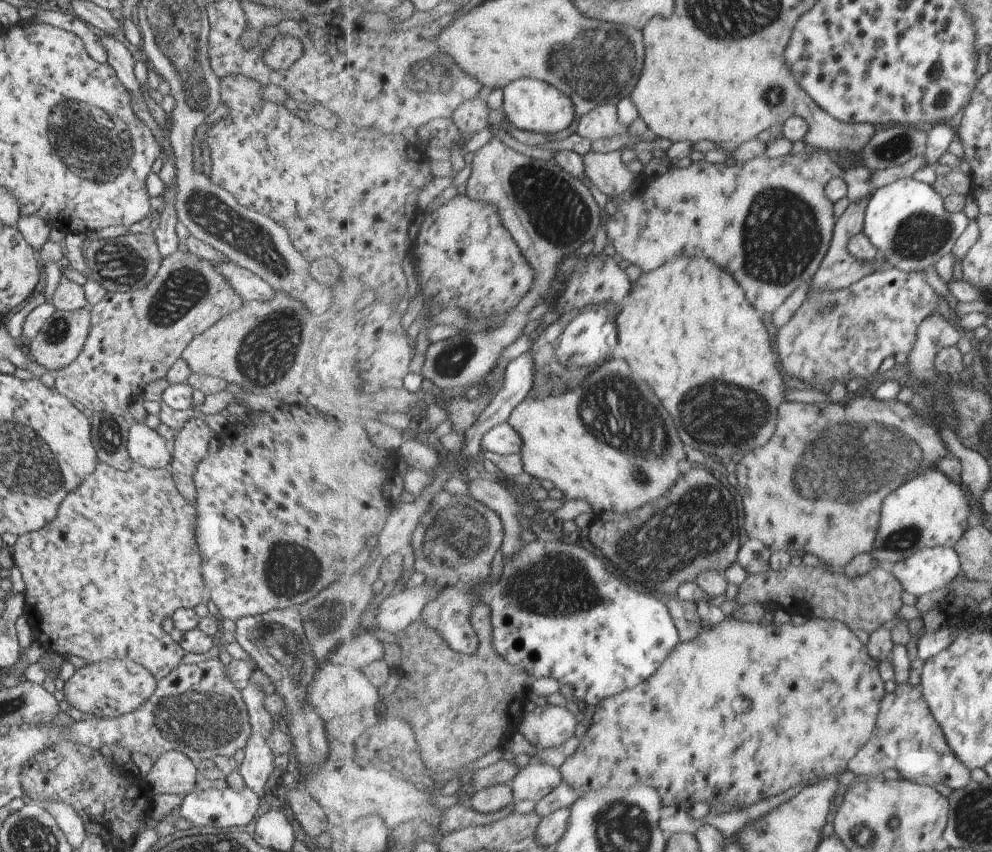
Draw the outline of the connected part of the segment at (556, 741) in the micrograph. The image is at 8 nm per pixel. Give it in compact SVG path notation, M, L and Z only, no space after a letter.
M549 703L525 713L516 730L523 733L531 744L552 750L575 737L577 718L567 708Z

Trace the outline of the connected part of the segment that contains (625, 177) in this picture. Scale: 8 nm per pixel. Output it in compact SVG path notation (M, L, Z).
M591 150L584 155L587 181L595 186L608 198L628 196L629 186L633 182L633 174L619 150L598 153Z

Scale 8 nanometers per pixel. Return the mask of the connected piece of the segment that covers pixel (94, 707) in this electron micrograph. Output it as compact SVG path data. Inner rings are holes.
M111 659L90 665L83 664L75 669L73 675L64 682L62 692L71 707L111 718L130 713L147 701L153 695L156 681L139 663L129 659Z

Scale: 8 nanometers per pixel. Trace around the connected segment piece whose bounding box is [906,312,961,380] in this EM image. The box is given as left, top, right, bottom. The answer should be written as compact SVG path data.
M938 312L933 313L918 330L918 341L915 348L910 352L908 362L909 368L913 364L915 372L922 380L931 378L931 370L935 366L937 355L941 350L950 346L957 346L961 340L961 332L954 328L953 321L945 320Z

